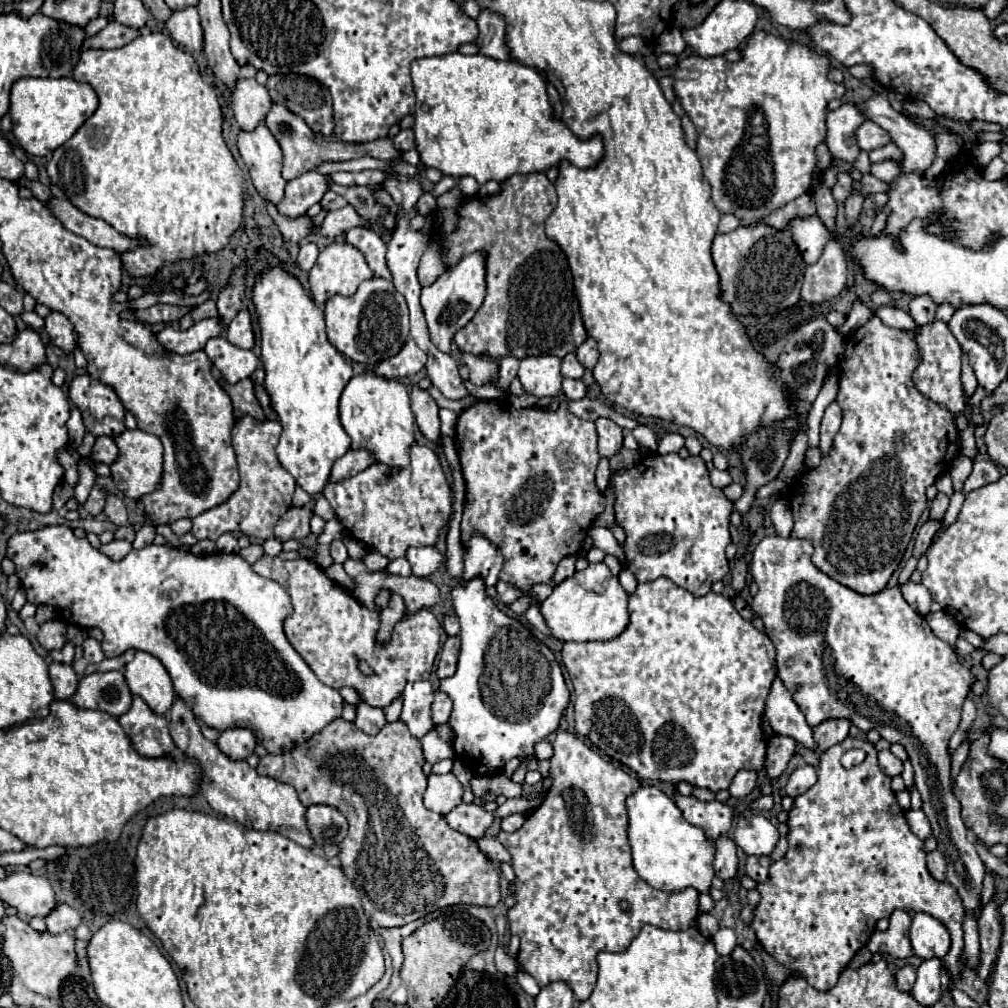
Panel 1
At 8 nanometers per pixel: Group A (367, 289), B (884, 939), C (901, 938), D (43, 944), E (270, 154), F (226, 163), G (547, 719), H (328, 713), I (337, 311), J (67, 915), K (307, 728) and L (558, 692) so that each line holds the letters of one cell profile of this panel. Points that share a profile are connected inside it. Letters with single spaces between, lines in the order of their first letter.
A I
B C
D
E
F
G L
H K
J

